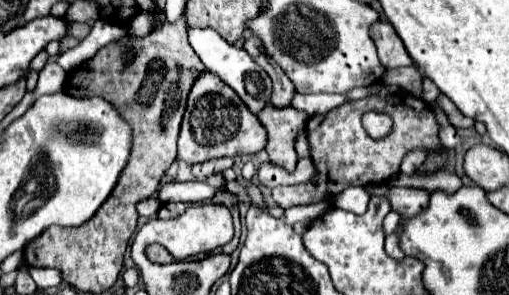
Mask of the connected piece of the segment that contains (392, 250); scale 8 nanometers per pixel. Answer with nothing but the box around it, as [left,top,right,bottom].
[385,227,405,261]

